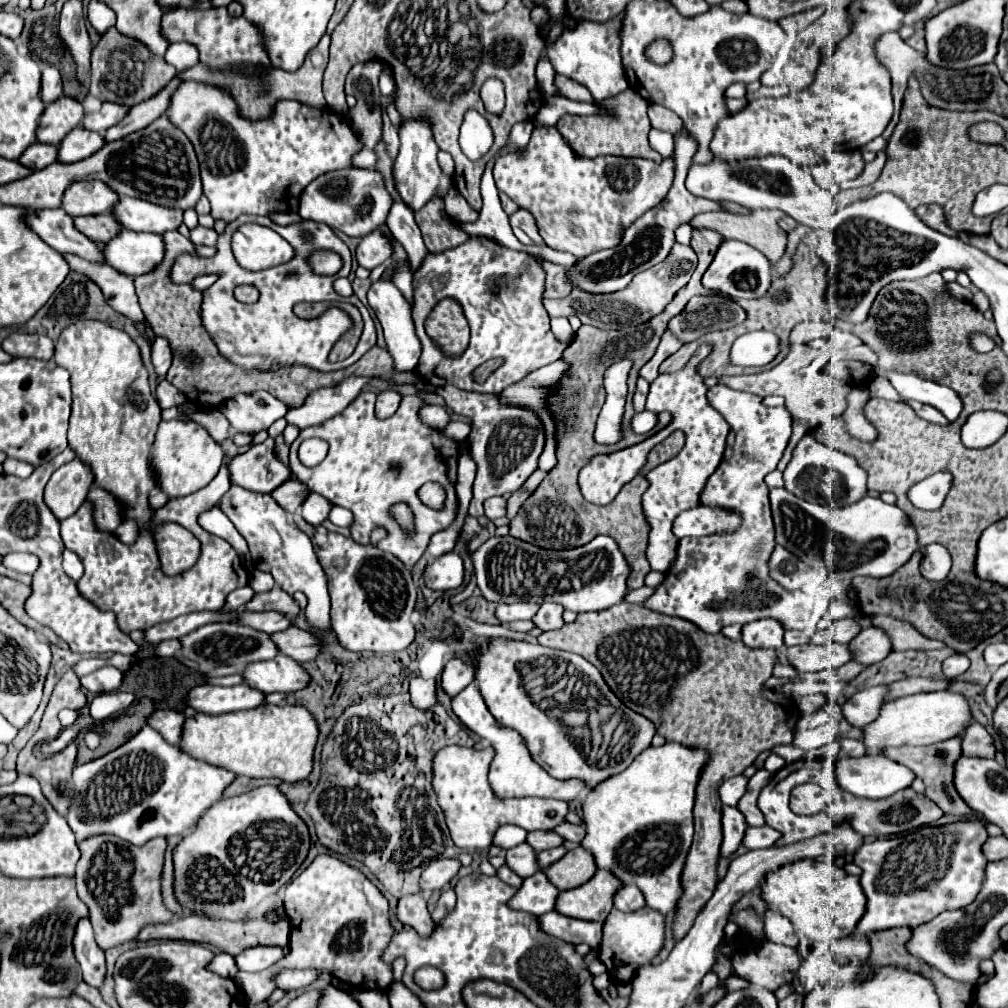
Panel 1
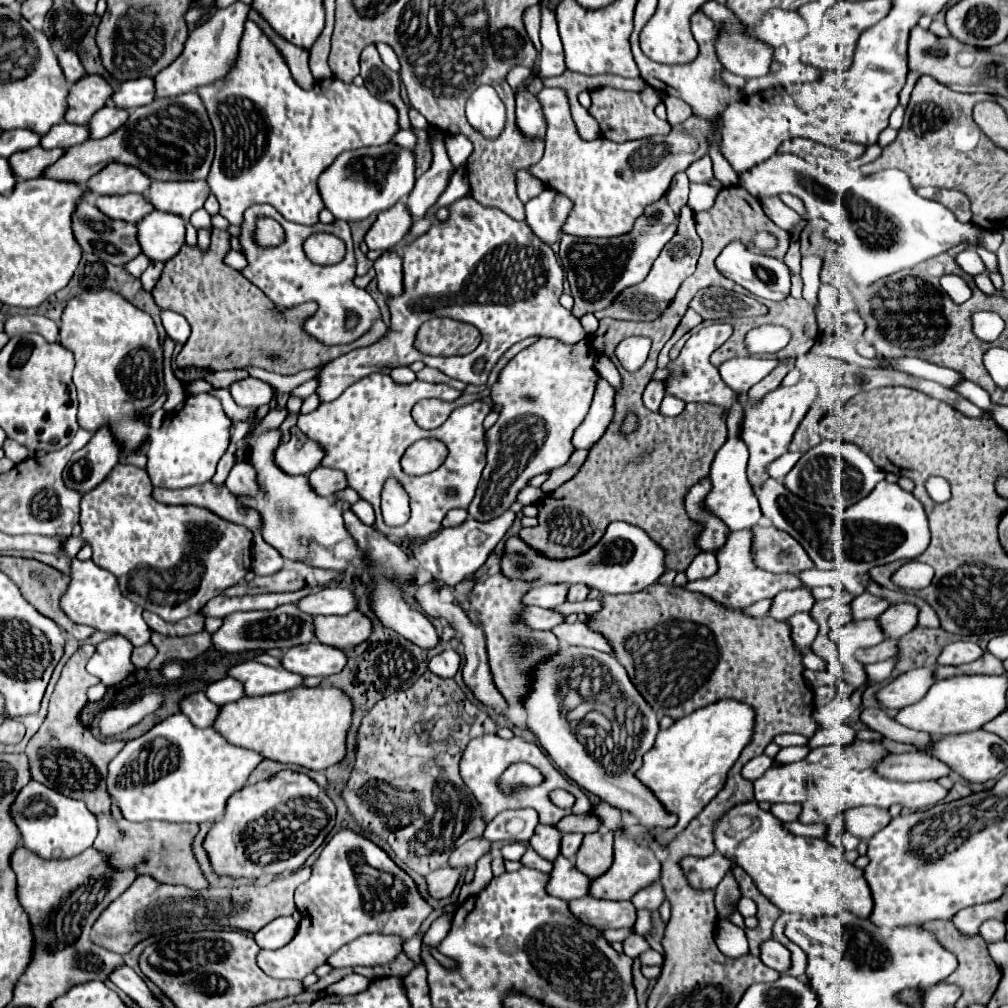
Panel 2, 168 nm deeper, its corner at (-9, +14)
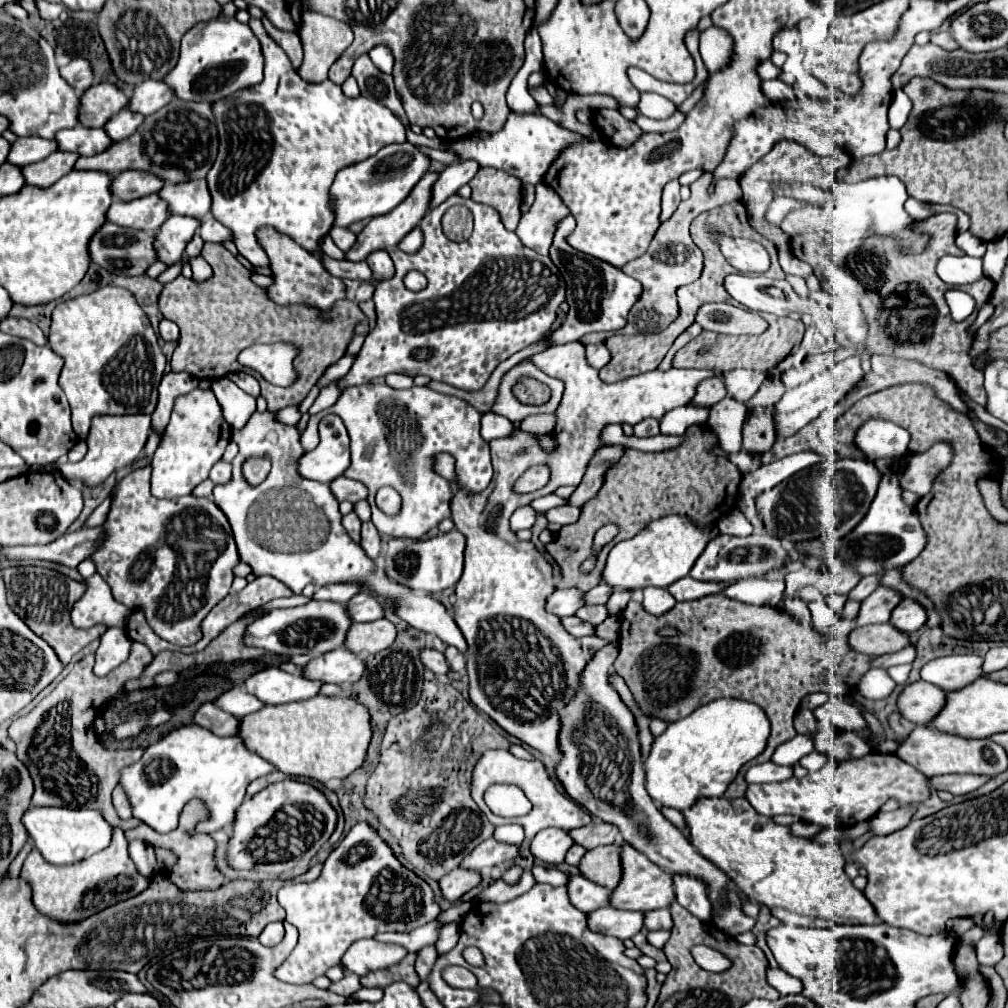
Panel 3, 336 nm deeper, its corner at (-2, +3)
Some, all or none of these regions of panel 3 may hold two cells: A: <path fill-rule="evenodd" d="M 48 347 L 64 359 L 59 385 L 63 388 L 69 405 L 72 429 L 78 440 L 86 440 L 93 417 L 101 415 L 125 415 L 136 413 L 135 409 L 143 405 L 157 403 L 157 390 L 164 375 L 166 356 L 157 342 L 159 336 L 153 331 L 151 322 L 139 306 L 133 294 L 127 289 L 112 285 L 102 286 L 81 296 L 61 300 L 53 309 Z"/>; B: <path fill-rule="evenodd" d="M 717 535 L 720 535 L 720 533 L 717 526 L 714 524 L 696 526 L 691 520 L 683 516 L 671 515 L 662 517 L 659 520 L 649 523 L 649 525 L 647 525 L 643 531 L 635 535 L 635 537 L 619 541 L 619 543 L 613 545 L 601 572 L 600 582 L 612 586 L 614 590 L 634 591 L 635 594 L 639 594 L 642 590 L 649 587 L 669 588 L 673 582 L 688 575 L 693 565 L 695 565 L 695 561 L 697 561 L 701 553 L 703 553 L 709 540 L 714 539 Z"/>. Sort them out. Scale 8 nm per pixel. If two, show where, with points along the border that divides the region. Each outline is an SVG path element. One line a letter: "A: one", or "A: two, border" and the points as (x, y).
A: one
B: one

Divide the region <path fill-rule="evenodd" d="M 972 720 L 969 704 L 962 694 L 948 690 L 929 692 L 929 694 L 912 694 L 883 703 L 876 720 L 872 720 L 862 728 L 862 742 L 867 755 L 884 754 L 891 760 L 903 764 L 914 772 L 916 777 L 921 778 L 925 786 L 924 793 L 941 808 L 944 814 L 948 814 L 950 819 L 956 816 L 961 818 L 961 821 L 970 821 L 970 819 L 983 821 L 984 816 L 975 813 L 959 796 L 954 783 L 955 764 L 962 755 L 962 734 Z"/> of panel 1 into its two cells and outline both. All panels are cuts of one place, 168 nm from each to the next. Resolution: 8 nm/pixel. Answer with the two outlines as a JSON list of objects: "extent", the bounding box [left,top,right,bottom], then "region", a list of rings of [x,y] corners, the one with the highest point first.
[{"extent":[862,690,972,755],"region":[[[941,690],[912,694],[883,703],[879,716],[862,728],[867,755],[884,754],[886,748],[927,746],[962,735],[972,722],[969,704],[962,694]]]},{"extent":[884,735,984,821],"region":[[[962,735],[947,738],[947,740],[927,746],[886,748],[884,755],[891,758],[891,760],[895,760],[895,762],[899,762],[899,764],[903,764],[911,772],[914,772],[916,777],[921,778],[925,786],[924,793],[941,808],[944,814],[948,814],[950,819],[956,816],[957,818],[961,818],[961,821],[970,821],[970,819],[983,821],[984,816],[975,813],[965,803],[965,800],[959,796],[954,783],[955,764],[962,755]]]}]

